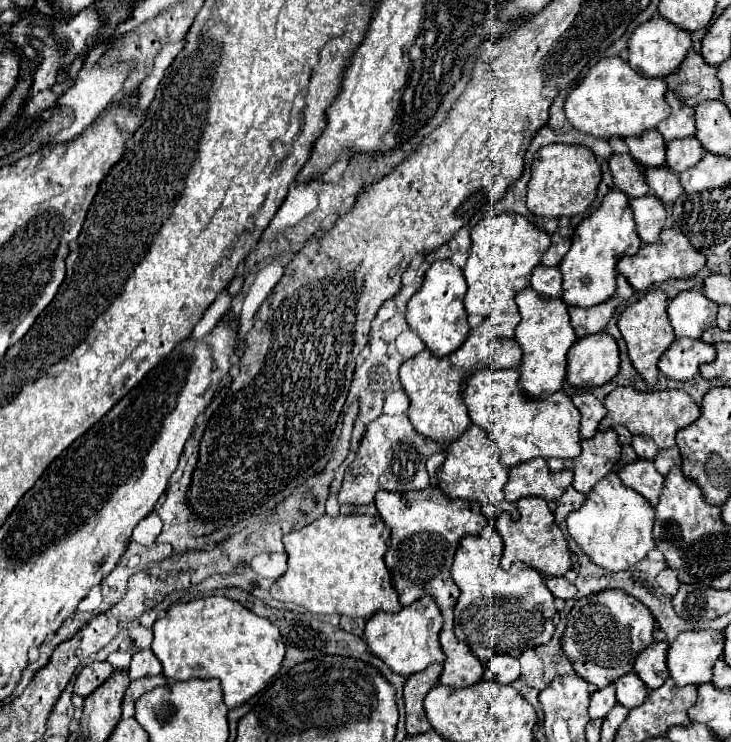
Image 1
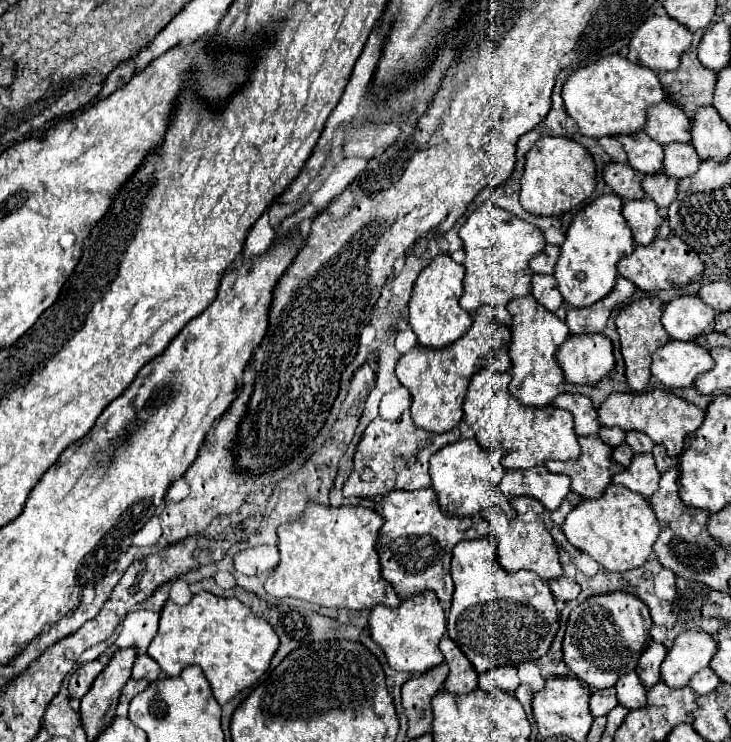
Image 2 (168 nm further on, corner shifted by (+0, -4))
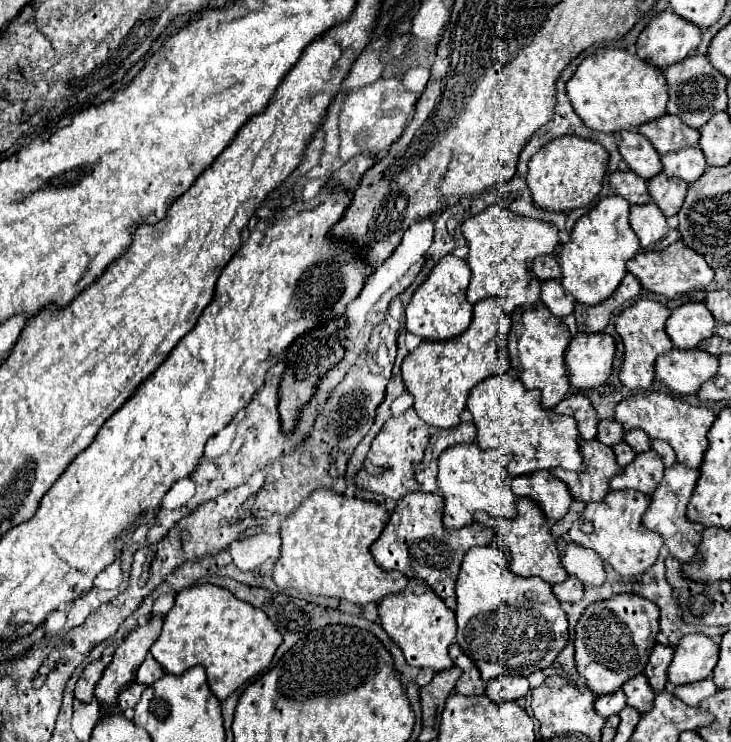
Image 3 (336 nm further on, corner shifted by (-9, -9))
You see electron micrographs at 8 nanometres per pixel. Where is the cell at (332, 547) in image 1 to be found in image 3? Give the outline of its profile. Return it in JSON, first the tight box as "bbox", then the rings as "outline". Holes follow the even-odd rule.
{"bbox":[272,489,408,605],"outline":[[[328,489],[314,491],[294,511],[294,515],[282,523],[282,529],[280,529],[282,555],[274,567],[274,575],[272,575],[274,583],[280,589],[298,589],[298,591],[306,591],[310,595],[346,599],[354,605],[378,603],[386,595],[396,595],[396,593],[404,591],[408,581],[402,575],[390,575],[390,573],[382,571],[370,553],[370,545],[380,537],[386,521],[388,521],[388,515],[386,515],[384,507],[378,503],[362,501],[356,497],[348,499],[346,495],[336,495],[334,491],[328,491]]]}

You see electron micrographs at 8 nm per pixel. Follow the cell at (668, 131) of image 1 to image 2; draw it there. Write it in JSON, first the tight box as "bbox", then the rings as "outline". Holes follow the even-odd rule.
{"bbox":[643,100,691,142],"outline":[[[663,100],[657,106],[651,106],[643,132],[655,138],[683,138],[683,142],[691,142],[691,122],[679,110],[679,106]]]}

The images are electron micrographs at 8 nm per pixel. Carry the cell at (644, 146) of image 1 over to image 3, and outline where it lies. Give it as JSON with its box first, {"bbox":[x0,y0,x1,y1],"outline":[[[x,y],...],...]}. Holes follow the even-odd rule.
{"bbox":[620,131,662,179],"outline":[[[624,131],[620,135],[622,135],[620,153],[636,175],[640,175],[642,179],[652,179],[658,173],[662,173],[660,153],[654,151],[652,143],[644,135],[632,131]]]}

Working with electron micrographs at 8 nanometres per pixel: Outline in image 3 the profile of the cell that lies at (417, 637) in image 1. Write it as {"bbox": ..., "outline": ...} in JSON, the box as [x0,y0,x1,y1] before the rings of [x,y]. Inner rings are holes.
{"bbox":[378,579,456,671],"outline":[[[410,579],[408,587],[400,595],[392,595],[378,603],[378,615],[388,637],[402,649],[406,663],[412,667],[428,667],[432,671],[444,671],[452,667],[448,647],[456,637],[456,617],[444,605],[440,597],[424,583],[424,579]]]}

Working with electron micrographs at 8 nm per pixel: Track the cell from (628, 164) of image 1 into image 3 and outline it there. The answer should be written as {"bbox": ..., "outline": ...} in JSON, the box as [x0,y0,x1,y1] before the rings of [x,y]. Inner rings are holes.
{"bbox":[610,171,650,205],"outline":[[[614,171],[610,175],[610,187],[614,189],[616,195],[624,197],[632,205],[650,201],[646,181],[642,177],[638,177],[636,173],[632,173],[632,171]]]}

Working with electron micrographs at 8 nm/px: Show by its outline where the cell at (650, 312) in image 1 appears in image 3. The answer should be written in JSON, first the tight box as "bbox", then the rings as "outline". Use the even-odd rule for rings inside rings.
{"bbox":[616,299,672,391],"outline":[[[640,299],[634,305],[626,307],[616,321],[616,331],[622,337],[624,343],[624,363],[622,363],[622,371],[620,371],[620,379],[622,383],[636,391],[636,389],[648,389],[654,381],[654,361],[656,357],[664,355],[666,351],[672,349],[672,341],[666,335],[664,323],[668,319],[670,311],[658,303],[658,301],[650,301],[650,299]]]}

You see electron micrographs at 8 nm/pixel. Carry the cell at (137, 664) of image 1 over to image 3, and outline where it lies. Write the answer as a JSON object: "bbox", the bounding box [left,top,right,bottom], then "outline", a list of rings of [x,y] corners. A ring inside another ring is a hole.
{"bbox":[136,655,164,685],"outline":[[[148,655],[142,665],[138,667],[138,673],[136,673],[136,681],[138,683],[144,683],[144,685],[150,685],[150,683],[156,683],[158,679],[164,677],[164,671],[162,667],[156,663],[156,659],[152,655]]]}

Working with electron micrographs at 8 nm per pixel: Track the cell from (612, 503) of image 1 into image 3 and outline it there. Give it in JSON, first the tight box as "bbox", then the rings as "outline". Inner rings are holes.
{"bbox":[568,491,664,575],"outline":[[[610,491],[604,501],[588,503],[586,511],[572,523],[568,537],[580,545],[594,549],[618,575],[640,575],[648,571],[664,545],[660,533],[650,531],[642,525],[642,515],[650,505],[650,497],[638,491]]]}

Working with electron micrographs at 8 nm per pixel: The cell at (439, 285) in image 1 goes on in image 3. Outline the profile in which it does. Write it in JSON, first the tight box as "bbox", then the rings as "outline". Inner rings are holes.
{"bbox":[406,255,472,341],"outline":[[[446,255],[430,271],[406,307],[406,329],[424,341],[448,341],[462,335],[472,323],[472,305],[466,301],[470,267],[456,255]]]}

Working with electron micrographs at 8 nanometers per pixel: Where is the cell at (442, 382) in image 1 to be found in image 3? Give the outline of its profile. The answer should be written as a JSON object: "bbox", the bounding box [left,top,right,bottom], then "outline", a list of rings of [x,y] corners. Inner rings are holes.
{"bbox":[402,299,510,429],"outline":[[[484,299],[474,305],[472,325],[458,337],[446,341],[422,341],[420,347],[404,357],[402,379],[414,395],[414,411],[430,425],[450,429],[460,423],[460,413],[466,407],[470,389],[492,375],[510,369],[508,355],[510,317],[502,311],[496,299]]]}

